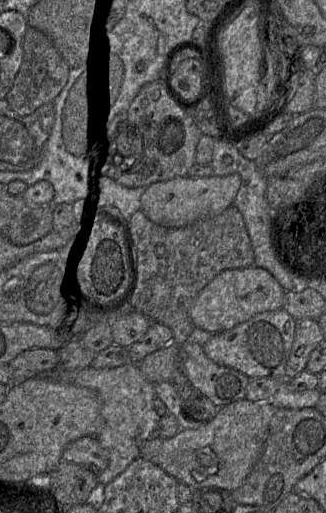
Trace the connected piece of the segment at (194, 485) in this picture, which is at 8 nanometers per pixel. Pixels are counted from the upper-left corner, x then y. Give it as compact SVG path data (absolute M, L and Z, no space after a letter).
M247 399L232 402L218 409L216 415L196 429L180 429L172 438L151 437L140 448L140 457L155 464L179 483L191 489L217 487L229 492L239 488L259 460L268 437L269 424L277 408L270 402Z

